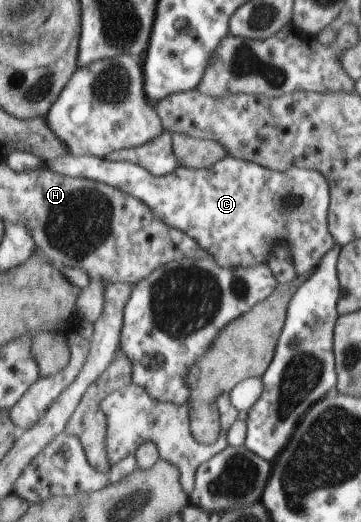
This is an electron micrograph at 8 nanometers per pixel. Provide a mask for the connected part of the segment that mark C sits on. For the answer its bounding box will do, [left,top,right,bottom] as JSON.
[47,155,337,279]

